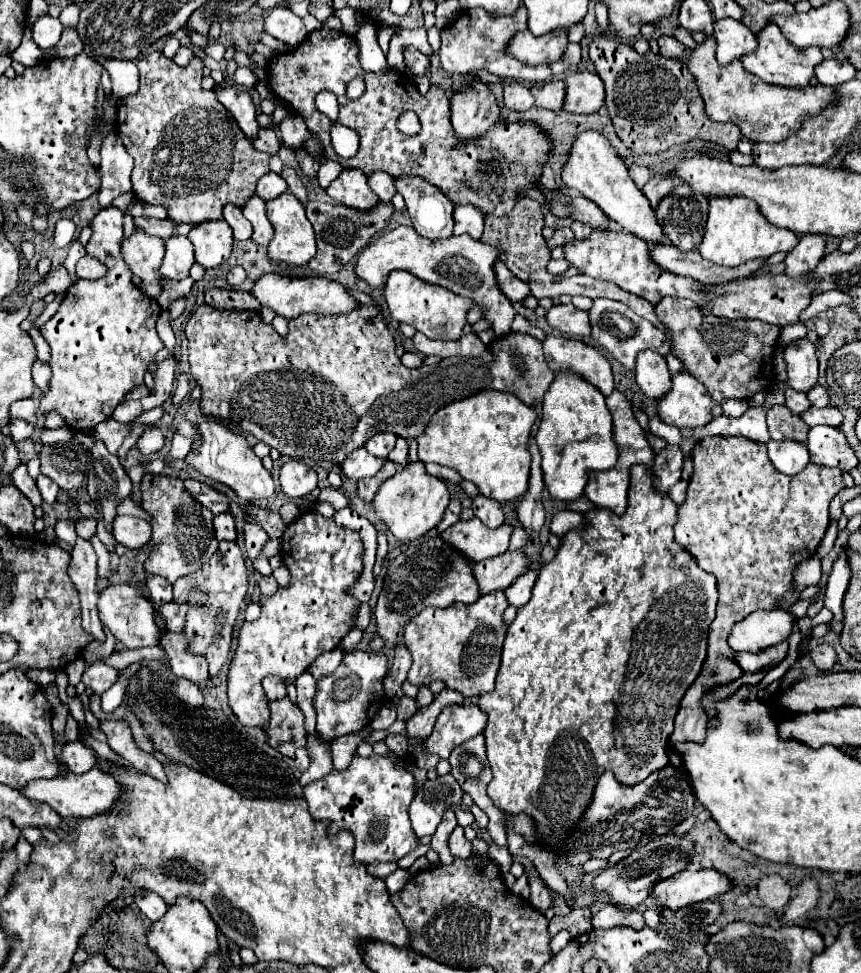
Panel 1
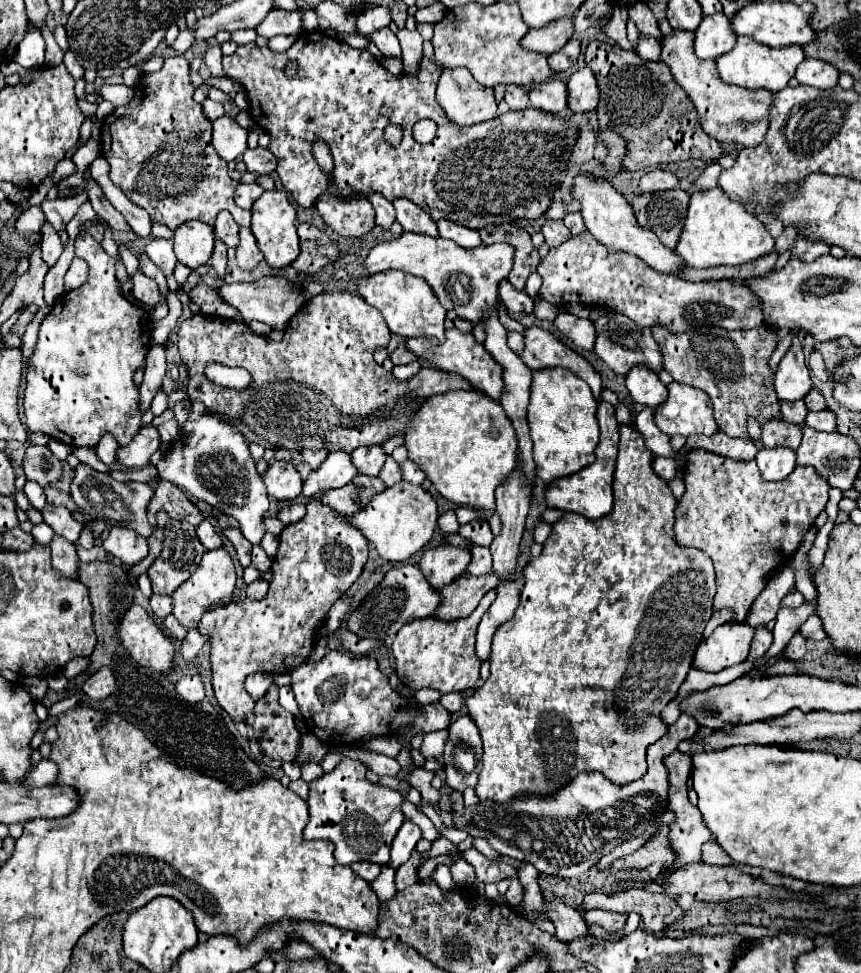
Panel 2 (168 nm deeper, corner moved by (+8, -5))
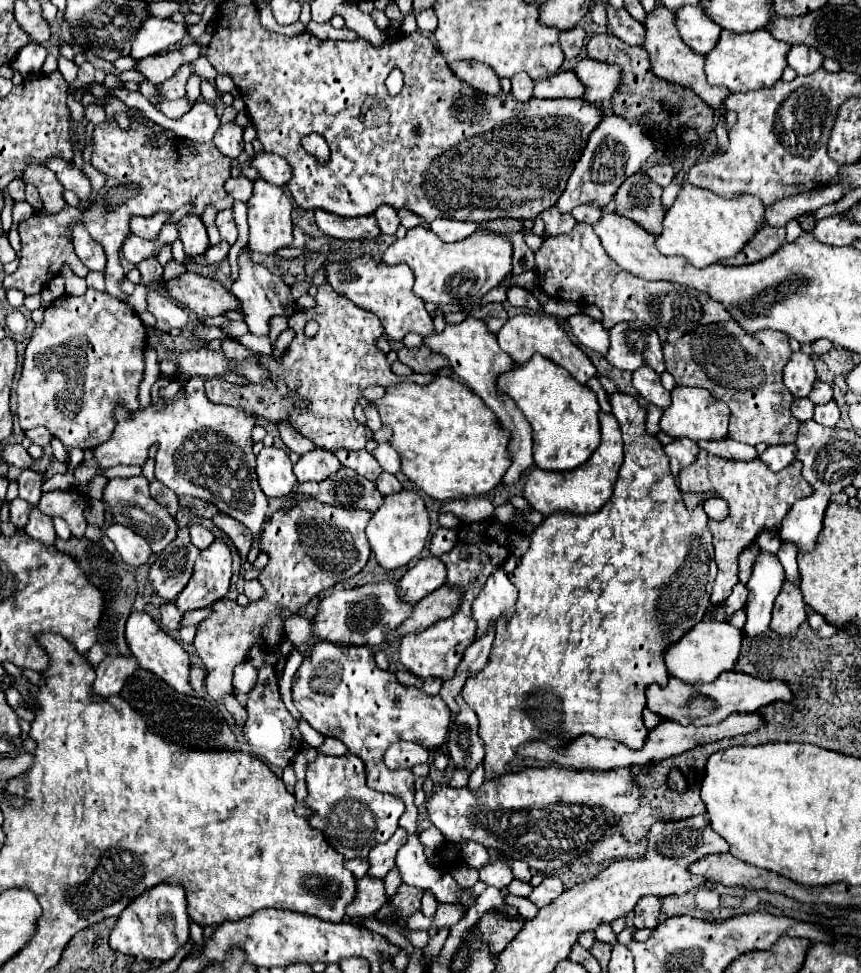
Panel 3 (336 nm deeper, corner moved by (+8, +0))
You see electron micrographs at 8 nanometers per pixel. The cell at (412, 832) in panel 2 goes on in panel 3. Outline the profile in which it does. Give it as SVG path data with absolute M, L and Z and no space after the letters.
M399 828L395 832L395 836L391 836L391 840L371 848L371 852L367 856L367 860L369 860L369 872L367 874L371 878L383 880L387 876L387 872L395 866L395 854L405 842L407 842L407 832L403 828Z

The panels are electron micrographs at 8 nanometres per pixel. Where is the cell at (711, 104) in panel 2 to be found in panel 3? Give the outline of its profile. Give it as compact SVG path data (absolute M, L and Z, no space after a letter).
M655 6L653 12L647 12L647 18L643 22L645 26L645 42L643 48L649 52L651 56L651 70L655 72L655 76L681 84L681 86L689 86L695 90L695 94L699 94L711 108L719 110L723 106L723 100L729 96L727 88L719 88L719 86L711 86L705 78L703 66L705 66L705 56L703 54L695 54L691 52L691 48L687 48L673 24L673 12L663 8L663 6Z

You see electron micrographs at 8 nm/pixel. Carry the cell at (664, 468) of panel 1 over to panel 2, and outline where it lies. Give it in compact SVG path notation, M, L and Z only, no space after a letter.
M655 457L655 459L653 459L653 471L655 471L661 479L669 481L669 479L673 479L673 477L677 475L677 463L675 463L673 459Z

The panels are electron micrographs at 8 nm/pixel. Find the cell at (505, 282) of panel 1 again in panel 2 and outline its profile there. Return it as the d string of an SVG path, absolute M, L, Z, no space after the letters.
M503 279L499 283L499 297L503 301L503 305L507 307L509 315L517 315L517 313L533 313L533 299L523 293L517 291L507 279Z

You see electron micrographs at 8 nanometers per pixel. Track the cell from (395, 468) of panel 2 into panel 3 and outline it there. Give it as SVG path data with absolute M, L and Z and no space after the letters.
M383 472L383 474L375 480L375 484L377 484L377 488L379 488L379 492L381 492L383 496L401 492L401 482L399 482L393 474L389 474L389 472Z

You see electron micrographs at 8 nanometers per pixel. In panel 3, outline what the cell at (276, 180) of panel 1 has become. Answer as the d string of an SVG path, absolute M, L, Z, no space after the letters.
M239 176L239 178L229 178L225 182L225 190L229 196L233 196L233 200L239 200L239 202L247 202L249 196L251 196L251 190L253 190L253 182L247 180L245 176Z

